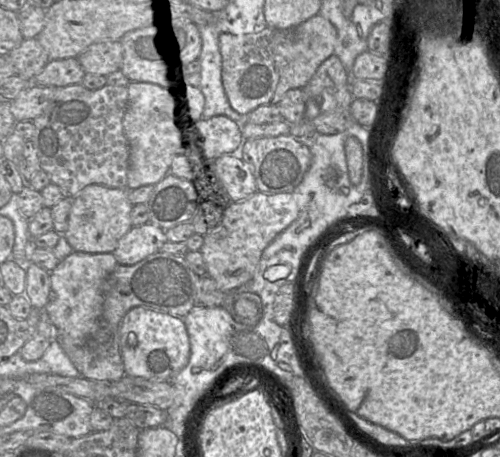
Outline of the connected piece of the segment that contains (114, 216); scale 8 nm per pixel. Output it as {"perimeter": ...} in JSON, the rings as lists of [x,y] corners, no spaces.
{"perimeter":[[[92,184],[73,200],[64,237],[75,252],[113,253],[120,239],[133,227],[128,189]]]}

